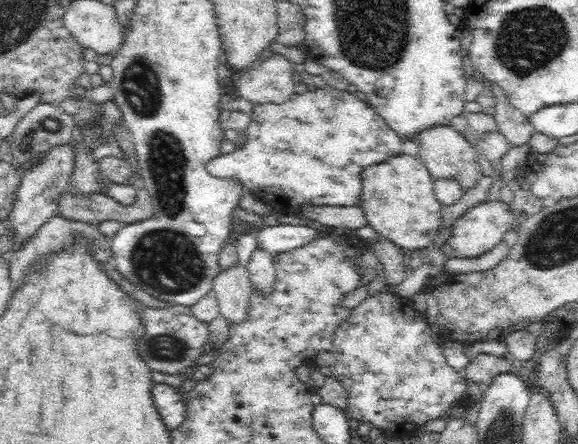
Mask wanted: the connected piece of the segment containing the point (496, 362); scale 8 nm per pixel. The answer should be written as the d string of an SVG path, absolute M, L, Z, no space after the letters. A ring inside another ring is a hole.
M480 353L470 359L462 374L473 382L488 386L498 373L513 370L511 357L508 354L507 357Z

